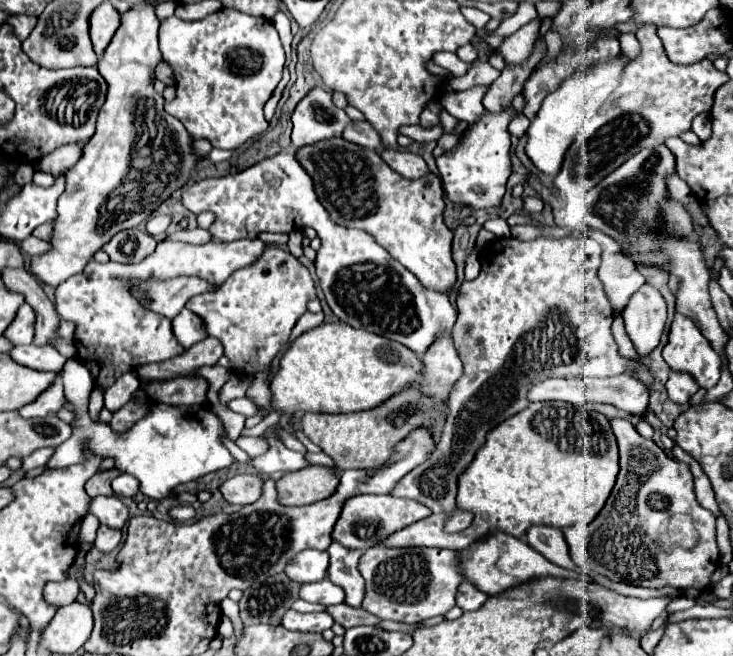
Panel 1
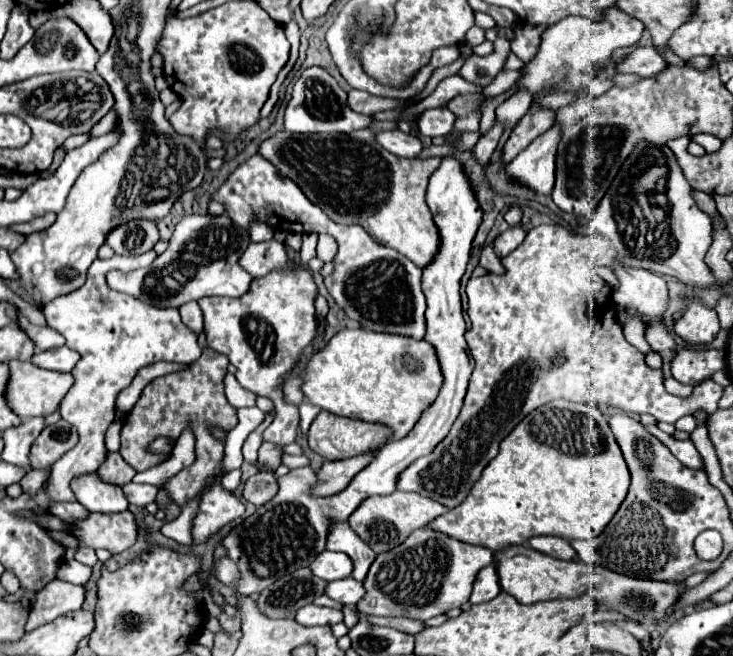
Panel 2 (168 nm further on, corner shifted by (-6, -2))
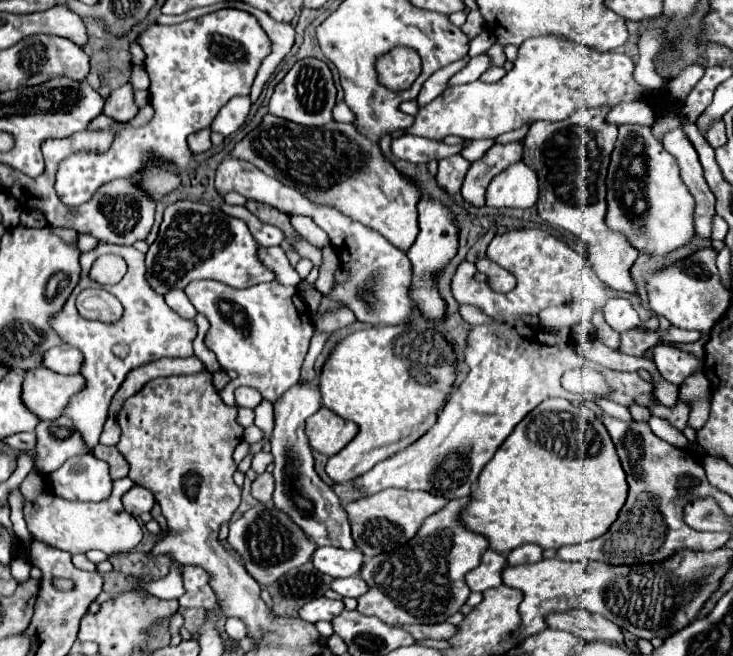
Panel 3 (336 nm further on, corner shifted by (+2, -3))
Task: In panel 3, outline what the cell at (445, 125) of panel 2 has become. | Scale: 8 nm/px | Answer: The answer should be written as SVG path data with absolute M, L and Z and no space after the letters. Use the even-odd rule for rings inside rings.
M561 36L529 38L519 46L513 68L499 82L485 84L475 80L445 90L417 112L415 124L407 132L431 140L443 140L449 134L477 140L497 138L527 120L565 120L573 112L573 72L583 72L591 60L595 60L593 50L581 44L569 44Z

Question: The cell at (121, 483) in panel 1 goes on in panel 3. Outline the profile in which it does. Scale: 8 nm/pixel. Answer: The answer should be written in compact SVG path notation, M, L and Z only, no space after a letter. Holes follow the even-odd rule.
M133 486L125 496L123 496L123 506L129 514L133 516L139 516L143 512L149 512L153 508L155 500L153 500L153 494L141 486Z

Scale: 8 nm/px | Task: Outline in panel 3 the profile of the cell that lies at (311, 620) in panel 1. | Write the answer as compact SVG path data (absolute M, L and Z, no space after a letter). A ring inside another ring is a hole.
M317 598L311 600L309 604L305 604L299 610L299 616L305 622L319 622L319 620L333 620L335 616L339 616L343 612L343 602L341 600L327 600L327 598Z

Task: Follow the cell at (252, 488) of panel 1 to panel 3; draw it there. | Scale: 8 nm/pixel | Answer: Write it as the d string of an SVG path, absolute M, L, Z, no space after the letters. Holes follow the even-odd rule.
M269 472L259 474L253 482L251 482L251 496L259 502L269 502L273 496L273 476Z

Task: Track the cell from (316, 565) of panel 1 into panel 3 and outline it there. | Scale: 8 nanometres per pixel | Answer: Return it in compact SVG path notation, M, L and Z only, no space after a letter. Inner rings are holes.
M333 546L317 548L313 558L313 566L331 578L347 578L355 576L363 564L363 554L359 550L341 550Z

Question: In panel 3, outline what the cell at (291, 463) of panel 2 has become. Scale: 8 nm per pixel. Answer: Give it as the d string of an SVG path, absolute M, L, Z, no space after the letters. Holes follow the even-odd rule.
M257 452L255 456L253 456L253 464L251 464L251 468L257 472L257 474L261 474L261 472L265 472L265 468L269 466L273 462L273 456L269 454L269 452Z

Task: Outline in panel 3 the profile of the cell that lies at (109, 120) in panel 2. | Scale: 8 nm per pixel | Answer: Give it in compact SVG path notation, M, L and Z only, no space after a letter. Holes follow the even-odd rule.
M128 82L125 86L111 92L111 96L105 100L103 114L113 118L115 122L129 122L137 116L139 108L133 104L133 88Z

